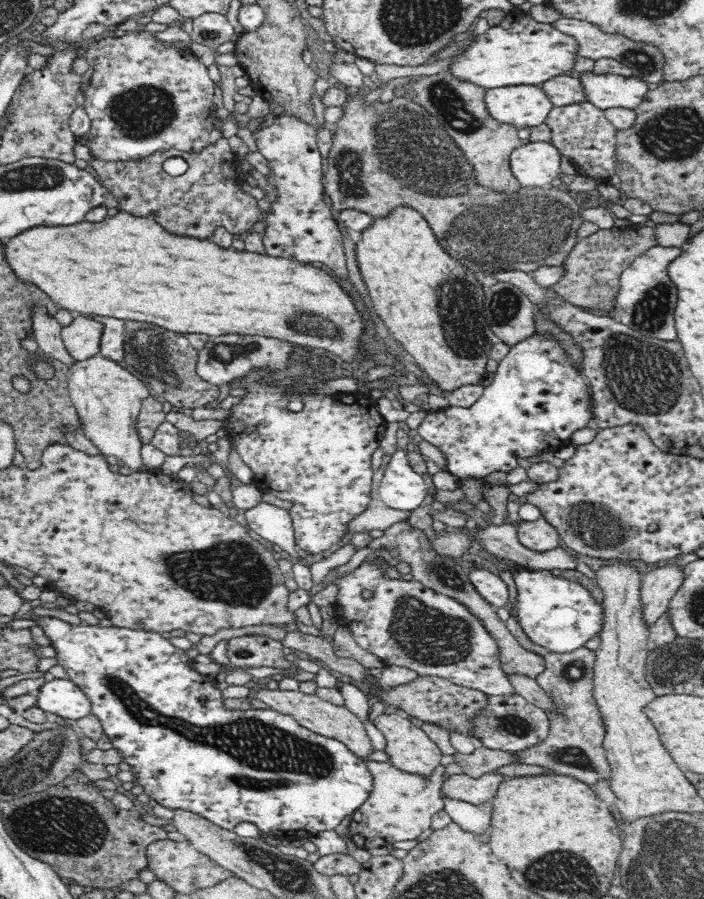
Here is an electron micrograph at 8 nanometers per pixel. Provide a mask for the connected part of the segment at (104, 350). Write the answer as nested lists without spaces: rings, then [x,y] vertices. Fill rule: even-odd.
[[[82,315],[88,317],[89,320],[96,320],[102,324],[100,354],[108,360],[120,363],[124,358],[124,340],[126,340],[124,320],[98,315]]]

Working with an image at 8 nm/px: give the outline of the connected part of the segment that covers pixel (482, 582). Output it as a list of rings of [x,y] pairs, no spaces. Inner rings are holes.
[[[482,568],[468,569],[468,579],[474,590],[495,608],[504,607],[508,600],[506,584],[494,573]]]

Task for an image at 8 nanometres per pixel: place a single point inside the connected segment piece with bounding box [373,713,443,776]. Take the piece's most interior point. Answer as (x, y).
(409, 748)

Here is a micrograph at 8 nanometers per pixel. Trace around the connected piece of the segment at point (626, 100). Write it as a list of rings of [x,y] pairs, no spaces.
[[[591,70],[580,73],[578,79],[586,101],[603,111],[616,107],[637,108],[649,91],[647,84],[634,76],[598,74]]]

